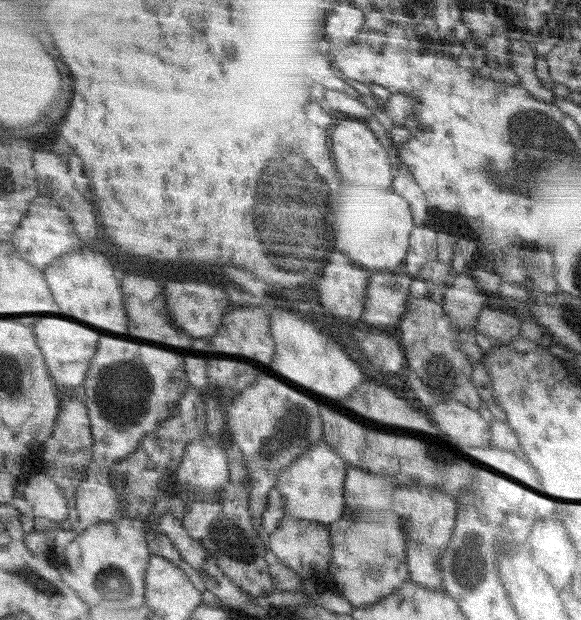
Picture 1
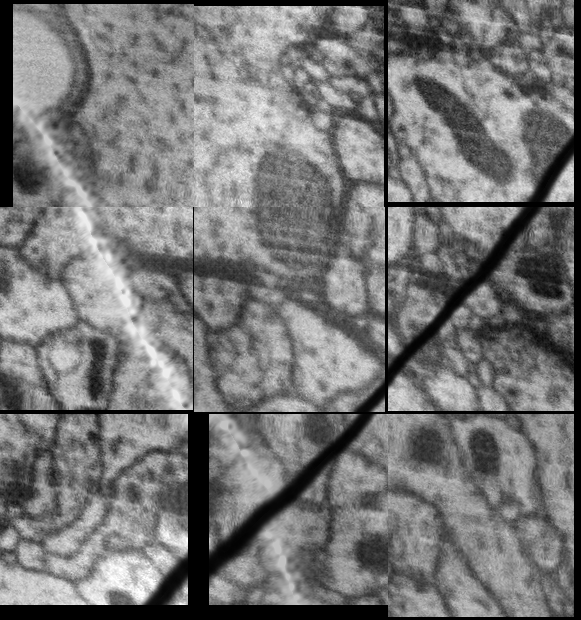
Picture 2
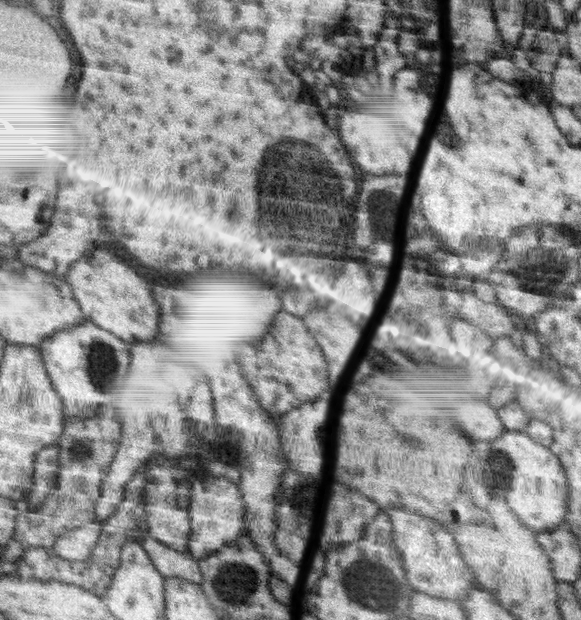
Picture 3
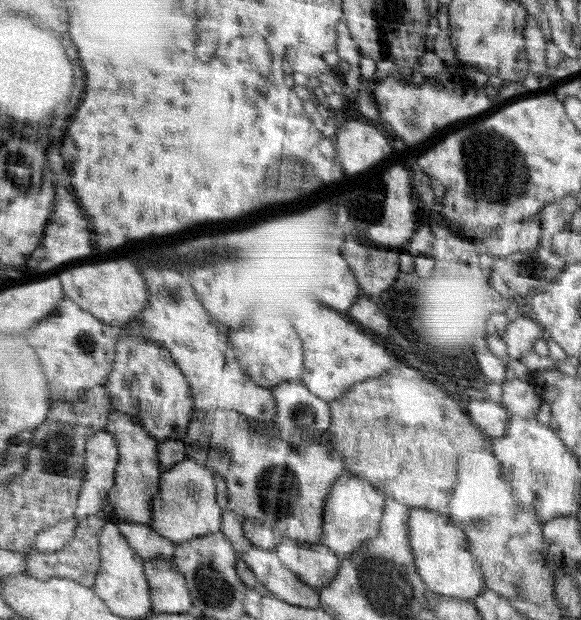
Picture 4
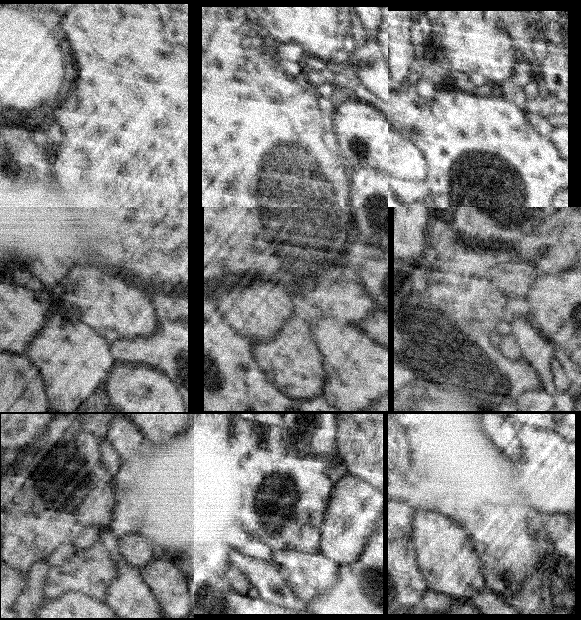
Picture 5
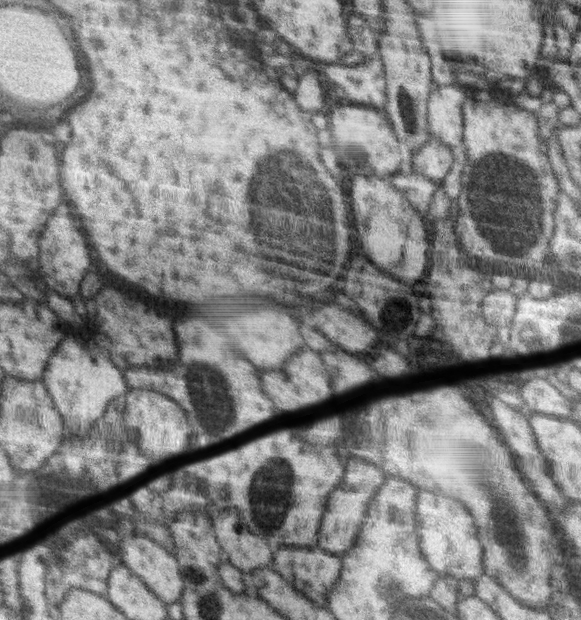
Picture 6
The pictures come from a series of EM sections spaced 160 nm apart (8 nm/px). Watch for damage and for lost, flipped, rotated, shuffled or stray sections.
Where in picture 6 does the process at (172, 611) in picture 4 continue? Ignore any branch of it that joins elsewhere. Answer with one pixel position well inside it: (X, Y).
(159, 569)

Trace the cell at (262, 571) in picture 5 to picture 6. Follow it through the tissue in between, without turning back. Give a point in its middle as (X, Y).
(273, 588)

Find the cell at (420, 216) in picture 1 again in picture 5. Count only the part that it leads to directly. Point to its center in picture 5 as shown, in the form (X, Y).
(405, 160)

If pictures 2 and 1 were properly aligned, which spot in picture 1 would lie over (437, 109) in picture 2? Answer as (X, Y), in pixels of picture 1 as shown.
(438, 118)

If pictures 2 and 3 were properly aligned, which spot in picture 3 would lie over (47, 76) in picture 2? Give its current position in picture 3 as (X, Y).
(40, 77)

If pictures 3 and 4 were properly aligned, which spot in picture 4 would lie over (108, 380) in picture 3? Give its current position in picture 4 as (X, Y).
(89, 363)

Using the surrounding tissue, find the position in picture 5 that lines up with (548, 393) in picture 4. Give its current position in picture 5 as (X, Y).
(558, 402)

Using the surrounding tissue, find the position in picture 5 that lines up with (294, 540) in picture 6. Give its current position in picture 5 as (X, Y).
(295, 550)

